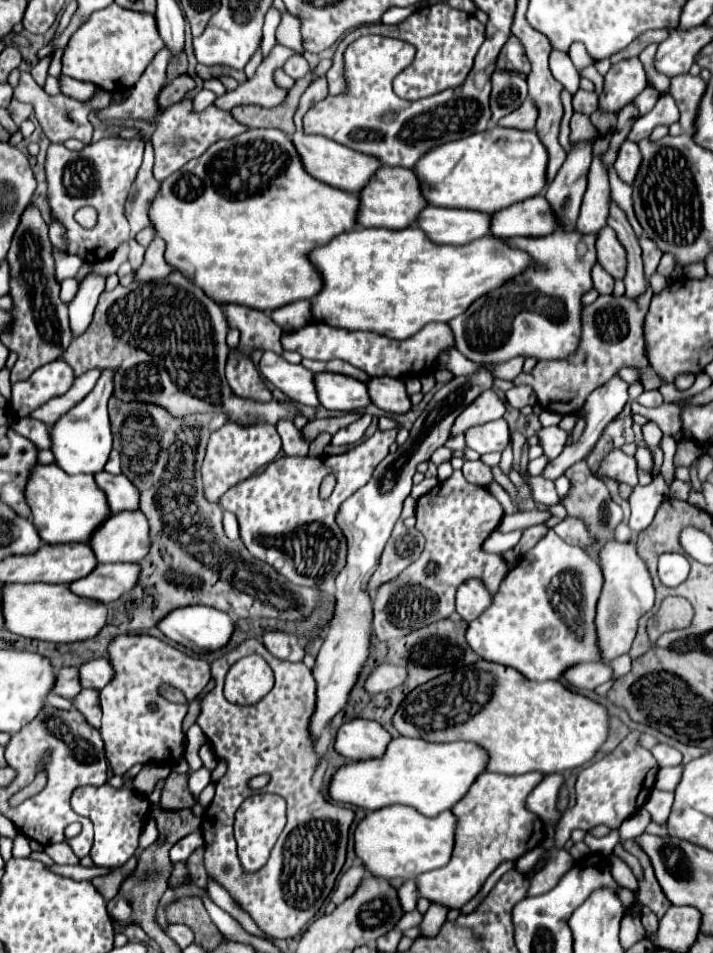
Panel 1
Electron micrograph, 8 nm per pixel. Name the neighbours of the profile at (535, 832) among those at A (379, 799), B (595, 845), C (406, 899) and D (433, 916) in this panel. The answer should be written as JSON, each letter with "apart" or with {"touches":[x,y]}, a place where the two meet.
{"A":{"touches":[468,789]},"B":"apart","C":{"touches":[416,888]},"D":{"touches":[440,904]}}

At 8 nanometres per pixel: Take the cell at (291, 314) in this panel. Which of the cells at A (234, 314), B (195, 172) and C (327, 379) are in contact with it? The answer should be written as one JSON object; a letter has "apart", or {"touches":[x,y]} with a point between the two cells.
{"A":{"touches":[275,322]},"B":{"touches":[288,304]},"C":"apart"}

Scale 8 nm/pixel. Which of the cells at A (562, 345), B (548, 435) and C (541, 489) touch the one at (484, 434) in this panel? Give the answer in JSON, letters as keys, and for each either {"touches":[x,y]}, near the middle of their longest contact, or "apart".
{"A":"apart","B":"apart","C":"apart"}

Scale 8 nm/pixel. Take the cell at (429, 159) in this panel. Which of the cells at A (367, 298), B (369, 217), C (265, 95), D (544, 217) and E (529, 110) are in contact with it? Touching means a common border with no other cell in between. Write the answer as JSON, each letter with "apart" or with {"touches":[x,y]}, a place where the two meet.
{"A":"apart","B":{"touches":[419,186]},"C":"apart","D":{"touches":[516,203]},"E":{"touches":[515,128]}}

